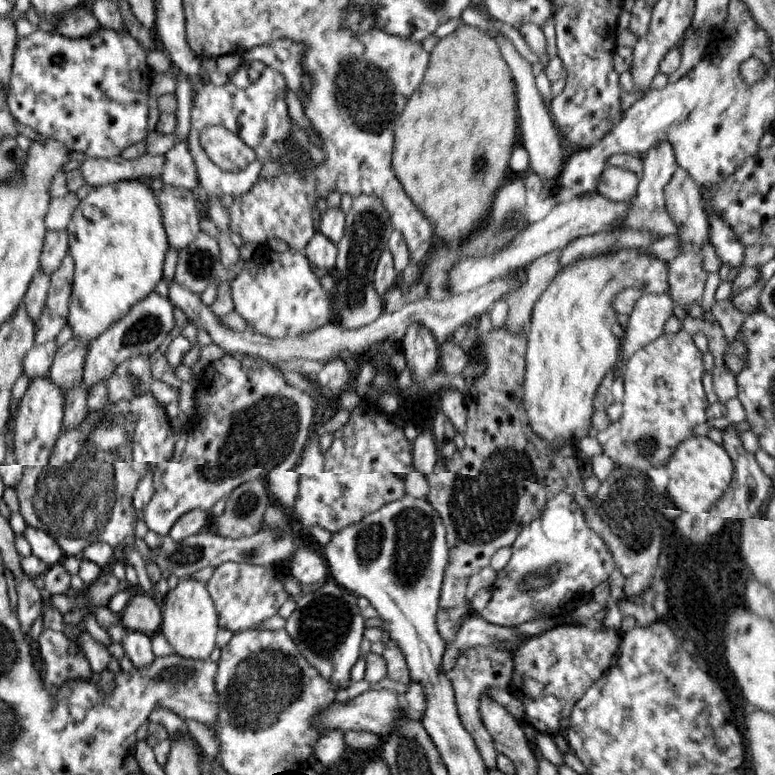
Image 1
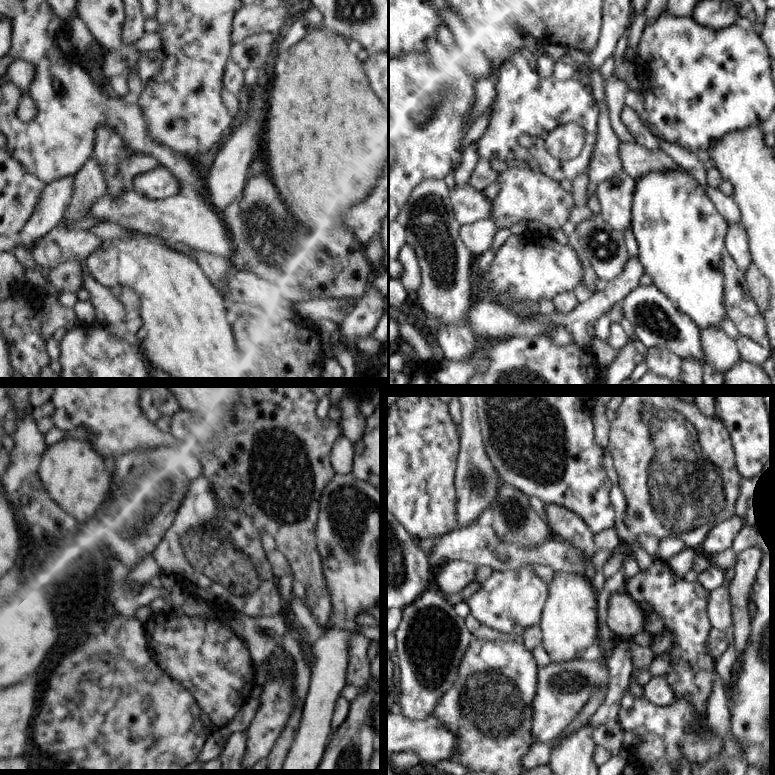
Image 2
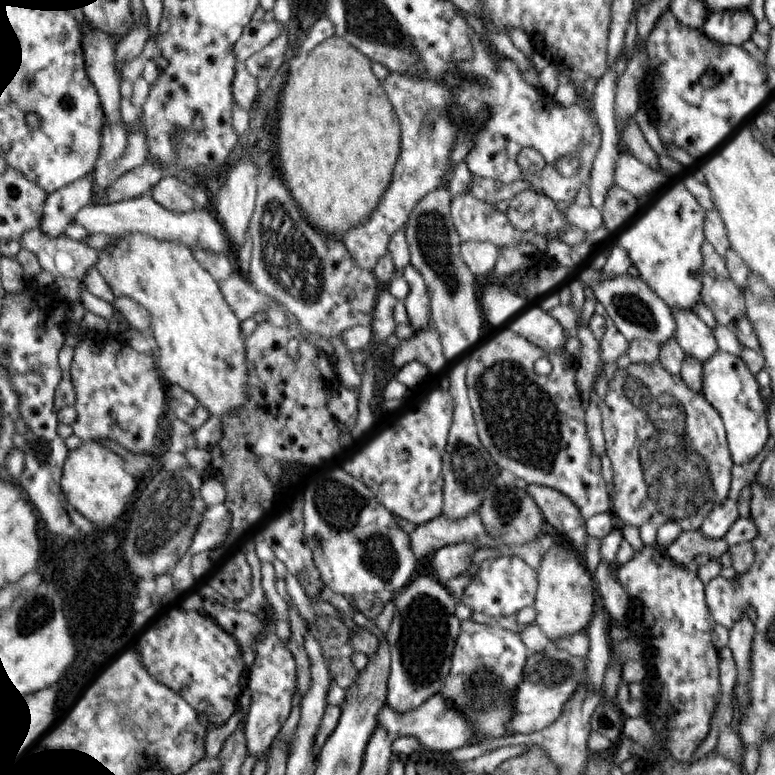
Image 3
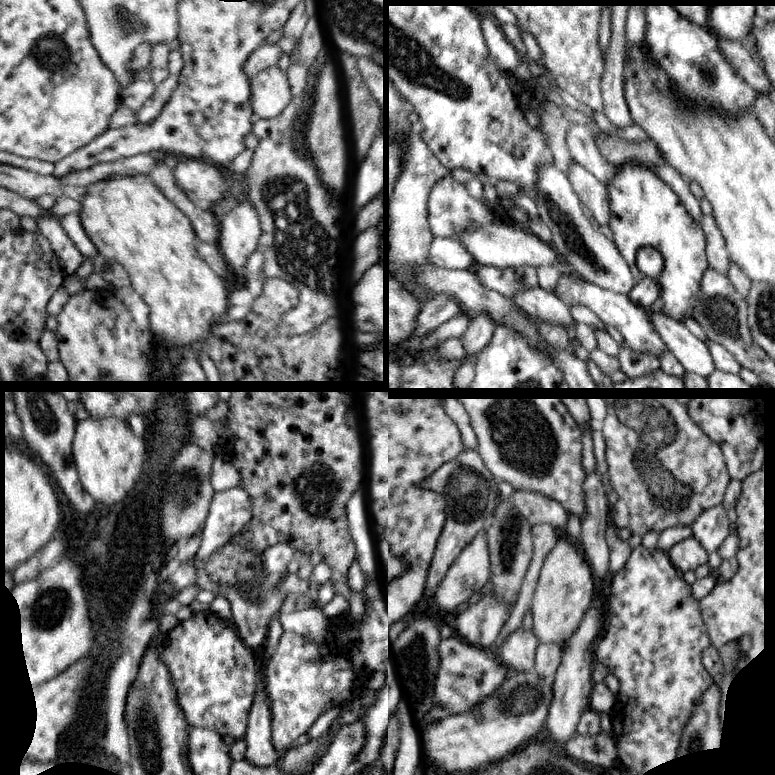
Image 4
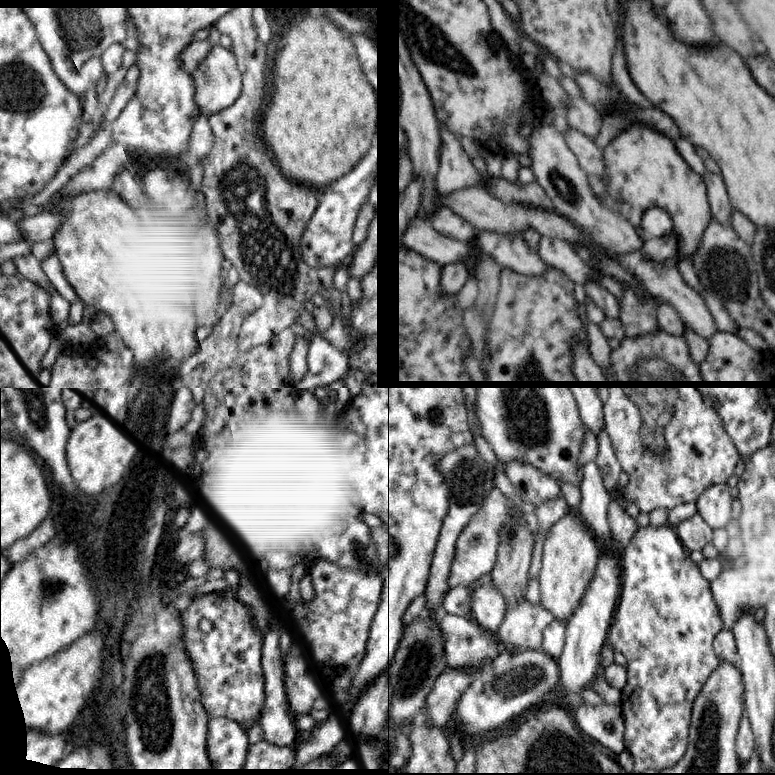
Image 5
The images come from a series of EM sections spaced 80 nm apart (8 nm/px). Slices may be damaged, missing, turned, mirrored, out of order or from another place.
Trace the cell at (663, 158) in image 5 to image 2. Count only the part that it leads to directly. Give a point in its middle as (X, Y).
(681, 238)

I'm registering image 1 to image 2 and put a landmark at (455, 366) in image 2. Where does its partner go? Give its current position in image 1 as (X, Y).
(339, 386)

